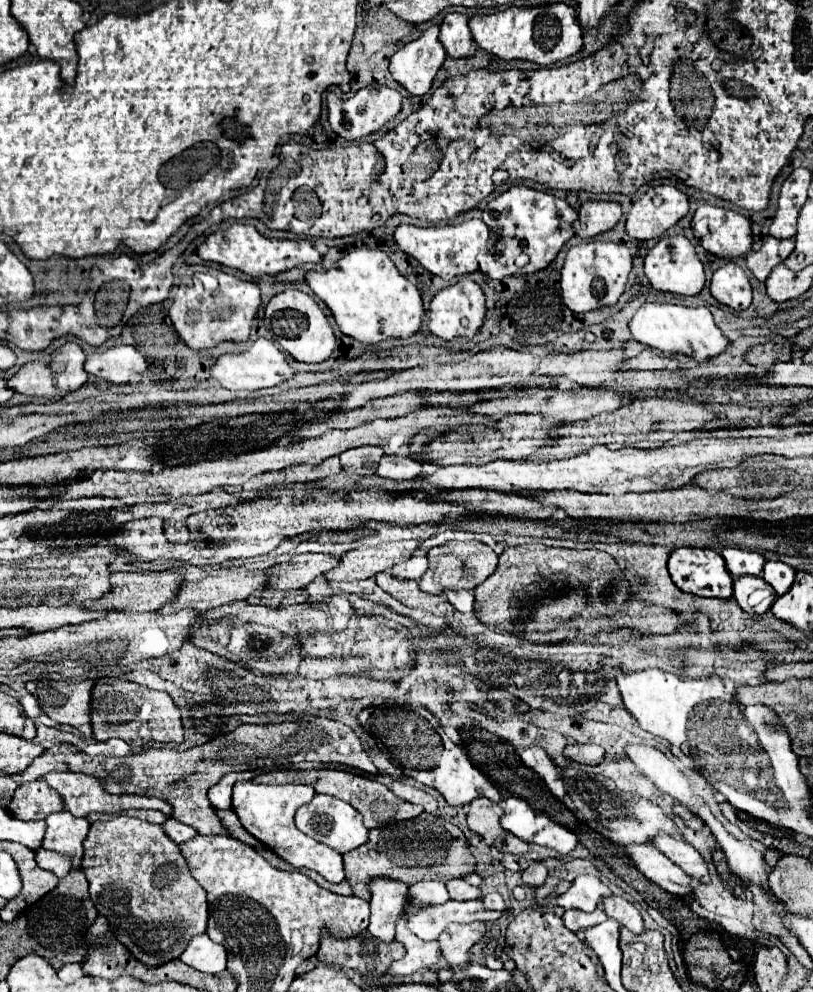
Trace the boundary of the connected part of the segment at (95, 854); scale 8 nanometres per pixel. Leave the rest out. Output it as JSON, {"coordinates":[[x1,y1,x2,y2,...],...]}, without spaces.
{"coordinates":[[115,816,115,818,109,818,109,820,97,820,91,824,89,828,89,834,85,838,85,852,83,852,83,860,81,860,81,868,89,880,89,894,91,894,91,900,97,908,97,912,101,916,107,918,109,922,109,928,113,932,113,936,117,936,117,940,121,940,121,944,125,944,125,948,141,962,145,964,147,968,157,968,161,964,167,964,167,960,175,960,181,956,181,952,187,948,189,940,193,936,199,936,199,934,205,934,205,928,207,928,207,892,197,884,197,880,191,876,189,872,189,866,183,858,183,854,177,850,177,844,173,840,169,840,169,836,165,836,163,832,163,826,161,824,149,824,145,820,139,820,139,818,129,818,129,816]]}

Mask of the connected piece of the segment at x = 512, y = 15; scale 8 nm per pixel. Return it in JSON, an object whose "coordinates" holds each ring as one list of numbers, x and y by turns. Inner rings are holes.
{"coordinates":[[567,4,507,8,491,16,471,18,469,28,473,32,475,44,501,60,529,60,541,66,551,66,569,56,575,56,583,46,583,30,577,20,577,10]]}

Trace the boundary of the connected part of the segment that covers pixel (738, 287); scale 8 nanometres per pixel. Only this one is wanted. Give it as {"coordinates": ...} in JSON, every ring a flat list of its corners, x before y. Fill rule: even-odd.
{"coordinates":[[727,262,713,274,711,296,729,308,745,310,751,304,749,278,735,262]]}

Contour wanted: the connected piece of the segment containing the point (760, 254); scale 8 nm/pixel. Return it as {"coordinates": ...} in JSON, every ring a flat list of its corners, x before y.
{"coordinates":[[773,236,763,238,763,246,757,252,751,252,749,256,745,256,747,260,747,268,753,272,753,276,759,282,765,282,767,276,771,274,771,270,781,264,795,248,795,240,777,240]]}

